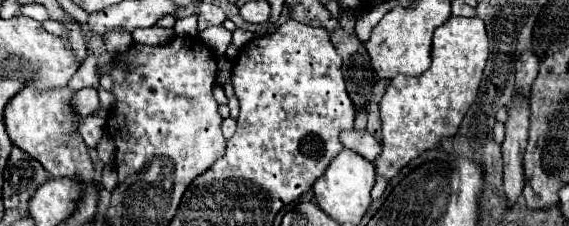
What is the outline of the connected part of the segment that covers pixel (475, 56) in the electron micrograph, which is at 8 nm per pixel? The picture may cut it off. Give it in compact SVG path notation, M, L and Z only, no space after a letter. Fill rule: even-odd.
M452 16L442 26L434 30L434 44L432 44L432 66L420 76L396 76L390 80L386 94L380 102L380 116L382 116L382 154L374 160L378 176L392 180L408 162L418 158L426 150L436 150L444 136L454 136L458 126L474 102L478 94L478 84L482 80L482 72L488 60L488 36L484 22L474 18L460 18Z

